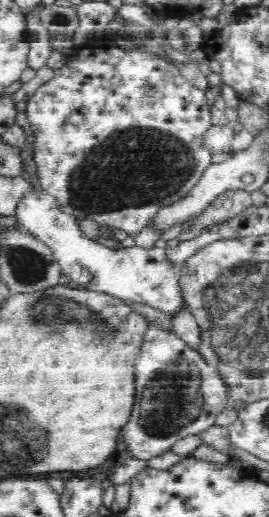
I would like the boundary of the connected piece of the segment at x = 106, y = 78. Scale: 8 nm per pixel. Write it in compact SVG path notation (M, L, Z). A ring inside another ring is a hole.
M75 47L66 55L67 64L56 71L54 76L42 84L27 100L28 106L26 120L30 124L30 132L34 140L34 163L36 164L38 180L42 191L57 200L57 210L62 214L68 214L78 220L94 220L100 226L107 224L112 230L121 235L140 232L145 224L162 208L172 206L178 200L188 196L200 178L212 166L213 154L203 145L204 134L212 127L211 108L204 91L194 87L178 72L178 62L170 64L166 60L160 60L150 52L132 52L126 54L118 48L108 50L95 49L90 52L86 49Z

